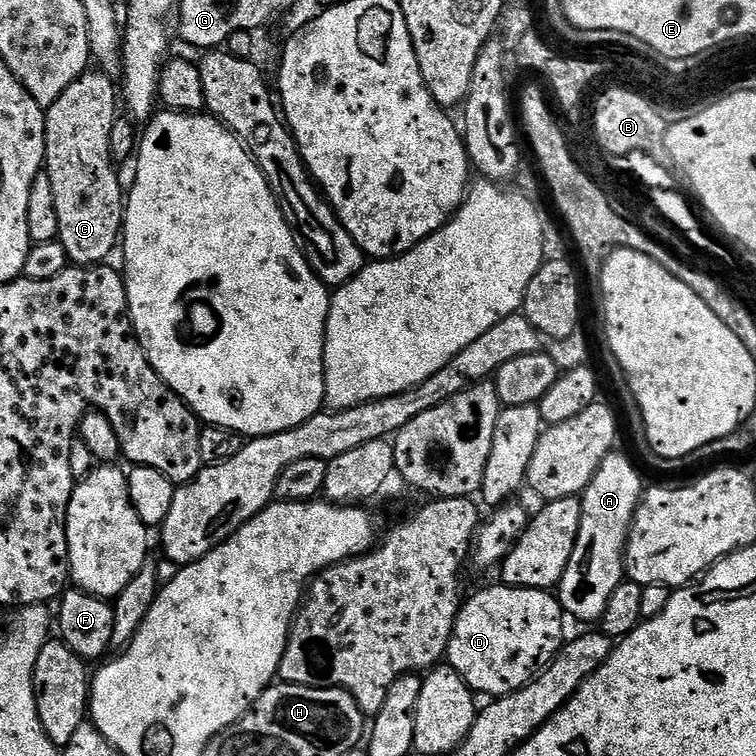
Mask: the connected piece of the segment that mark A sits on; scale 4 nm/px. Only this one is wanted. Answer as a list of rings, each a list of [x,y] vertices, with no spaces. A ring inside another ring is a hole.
[[[613,450],[598,466],[592,481],[580,496],[582,506],[582,522],[578,526],[578,542],[574,542],[574,554],[570,554],[570,562],[562,574],[558,585],[558,599],[561,608],[569,617],[576,620],[599,621],[600,615],[606,610],[606,602],[610,602],[610,594],[618,590],[618,586],[626,578],[624,571],[624,548],[628,545],[628,532],[632,529],[632,519],[640,505],[640,500],[646,491],[646,483],[640,477],[638,469],[632,465],[628,456],[623,456],[620,450]]]

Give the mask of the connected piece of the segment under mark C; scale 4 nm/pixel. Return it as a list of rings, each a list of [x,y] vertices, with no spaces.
[[[99,70],[83,72],[66,90],[62,98],[48,107],[44,113],[46,146],[44,168],[54,190],[54,206],[58,206],[59,241],[66,250],[69,261],[76,266],[100,266],[112,251],[117,251],[124,230],[125,189],[120,189],[120,176],[112,158],[111,132],[118,117],[118,88],[113,77]]]

